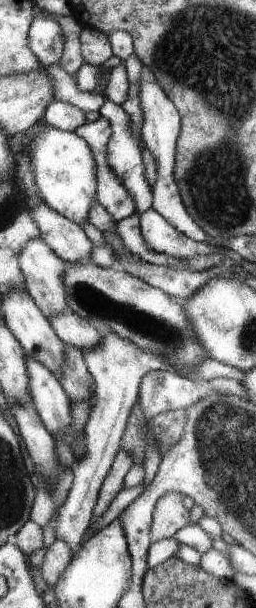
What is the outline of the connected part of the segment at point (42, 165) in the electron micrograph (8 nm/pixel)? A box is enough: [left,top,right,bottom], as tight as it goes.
[24,120,97,225]

